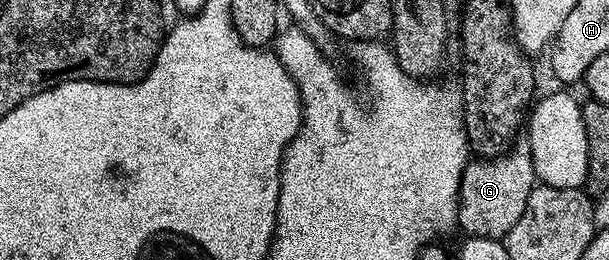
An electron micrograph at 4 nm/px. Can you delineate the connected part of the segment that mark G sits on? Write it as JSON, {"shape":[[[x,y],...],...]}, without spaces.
{"shape":[[[526,143],[516,144],[499,157],[472,160],[463,173],[459,188],[458,228],[463,228],[467,237],[494,241],[506,238],[517,219],[525,215],[525,203],[529,203],[529,195],[536,184],[531,147]]]}

